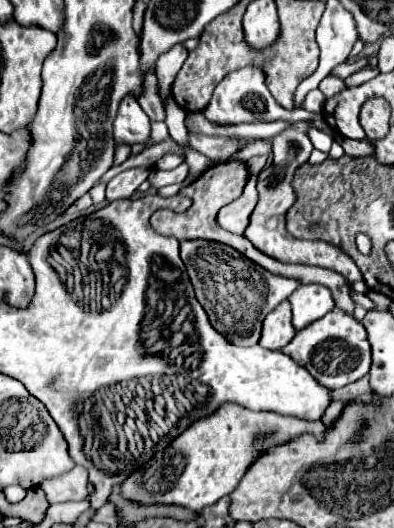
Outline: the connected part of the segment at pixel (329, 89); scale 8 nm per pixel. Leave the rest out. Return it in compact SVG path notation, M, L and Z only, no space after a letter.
M329 74L320 82L318 88L323 92L325 98L329 99L336 95L338 92L341 92L341 90L344 90L346 85L344 80Z

